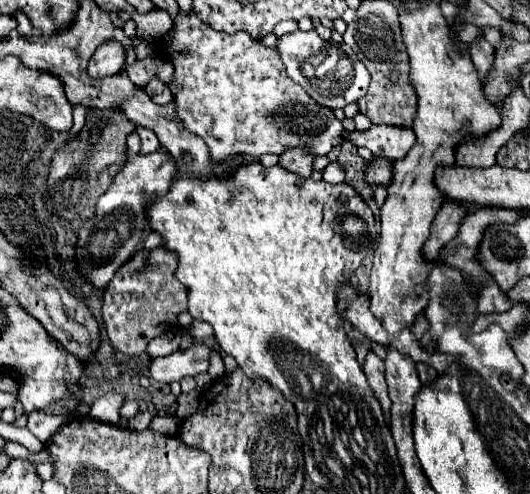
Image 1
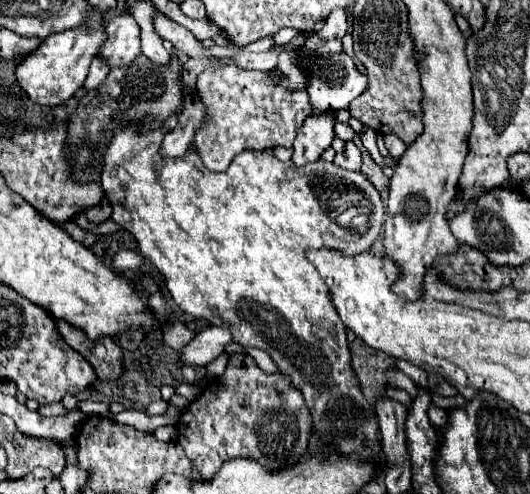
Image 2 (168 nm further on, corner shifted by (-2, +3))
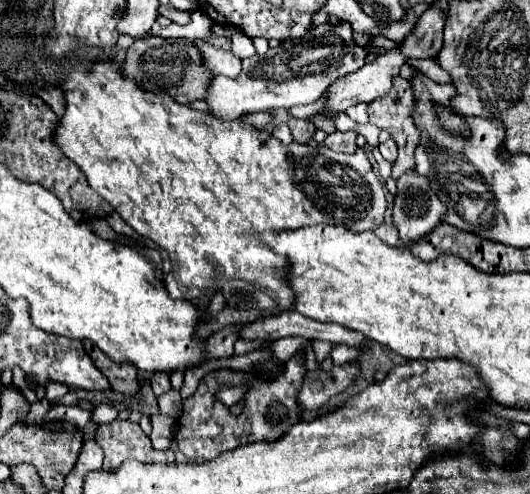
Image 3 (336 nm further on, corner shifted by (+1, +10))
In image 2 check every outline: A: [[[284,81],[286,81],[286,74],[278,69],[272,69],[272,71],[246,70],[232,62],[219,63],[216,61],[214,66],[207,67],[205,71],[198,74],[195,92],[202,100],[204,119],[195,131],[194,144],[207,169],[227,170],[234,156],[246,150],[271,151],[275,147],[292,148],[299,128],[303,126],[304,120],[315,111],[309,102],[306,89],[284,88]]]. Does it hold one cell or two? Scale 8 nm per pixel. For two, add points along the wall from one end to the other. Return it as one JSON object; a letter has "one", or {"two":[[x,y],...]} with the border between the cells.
{"A":"one"}

